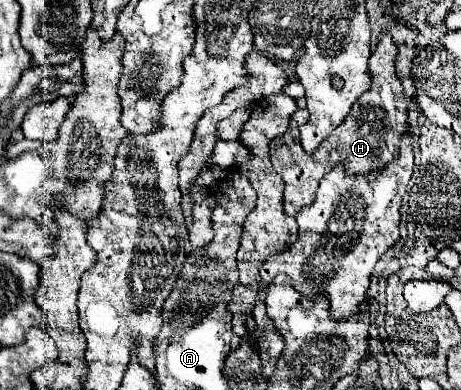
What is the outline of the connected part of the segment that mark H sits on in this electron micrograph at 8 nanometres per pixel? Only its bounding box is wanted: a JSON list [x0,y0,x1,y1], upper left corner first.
[270,34,408,216]

